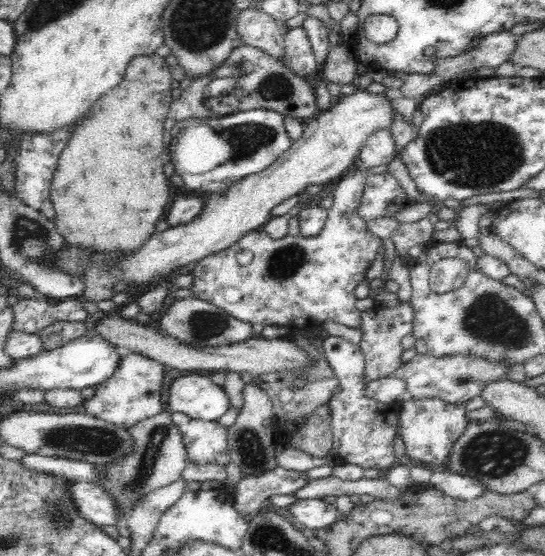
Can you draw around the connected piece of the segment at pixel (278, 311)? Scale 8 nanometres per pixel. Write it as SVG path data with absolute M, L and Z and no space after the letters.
M382 127L374 131L361 148L353 170L348 172L332 191L333 204L328 209L326 223L317 236L286 234L280 239L272 239L264 229L258 229L243 235L234 245L200 259L190 269L194 275L194 285L190 291L194 298L201 299L220 307L240 321L252 325L274 325L287 329L311 329L321 326L324 321L335 321L340 325L358 329L361 326L361 311L356 308L356 286L366 279L366 271L370 269L374 259L378 257L378 249L382 247L382 239L374 235L366 222L358 213L362 191L366 185L366 177L371 175L372 168L387 165L395 157L395 141L390 134L390 127Z

